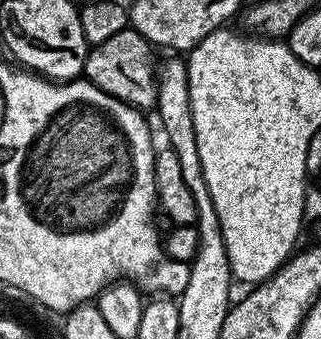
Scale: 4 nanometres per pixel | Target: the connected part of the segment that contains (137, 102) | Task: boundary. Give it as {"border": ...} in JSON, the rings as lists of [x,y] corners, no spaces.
{"border":[[[132,29],[115,33],[115,37],[96,44],[90,50],[85,69],[84,78],[94,83],[103,93],[123,101],[127,105],[138,109],[156,108],[157,84],[155,82],[155,59],[153,63],[154,48]]]}

